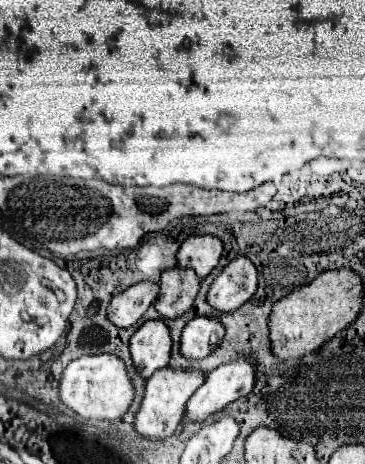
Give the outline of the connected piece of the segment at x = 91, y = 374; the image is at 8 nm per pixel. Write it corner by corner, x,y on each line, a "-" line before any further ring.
115,354
81,356
73,360
61,378
61,400
83,420
117,420
121,418
135,398
135,388
129,372

